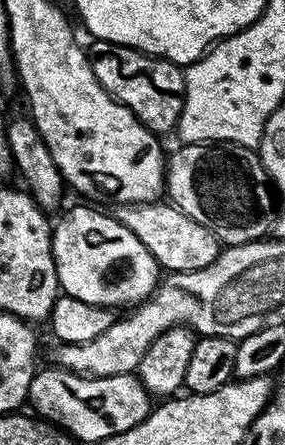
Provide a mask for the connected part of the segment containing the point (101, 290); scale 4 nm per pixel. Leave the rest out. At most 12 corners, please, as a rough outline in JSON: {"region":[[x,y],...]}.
{"region":[[90,204],[52,230],[61,293],[133,308],[152,252]]}

